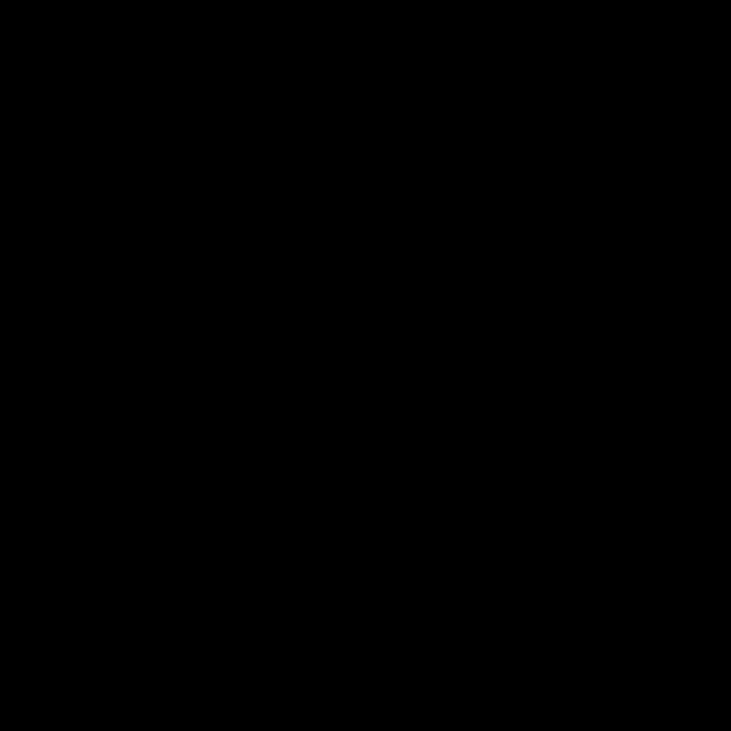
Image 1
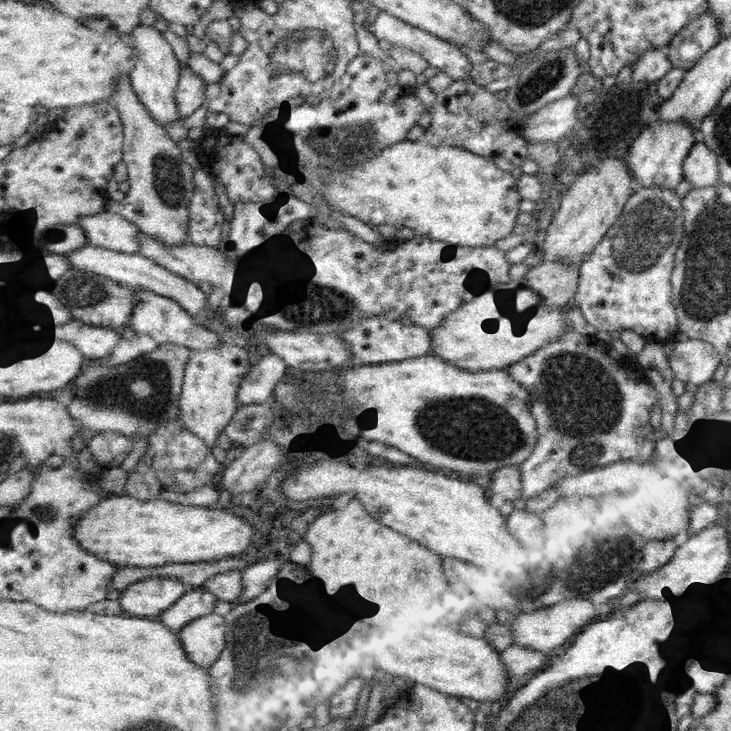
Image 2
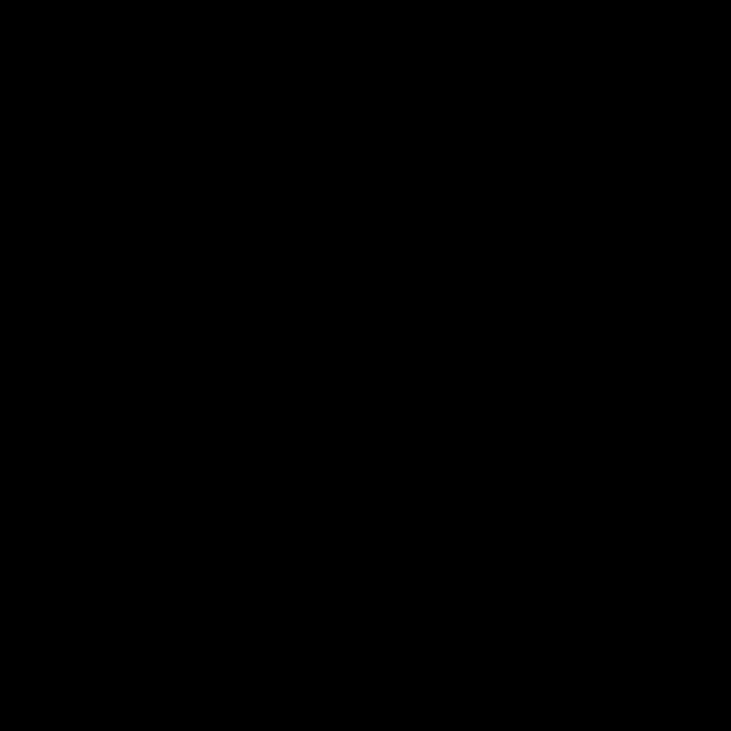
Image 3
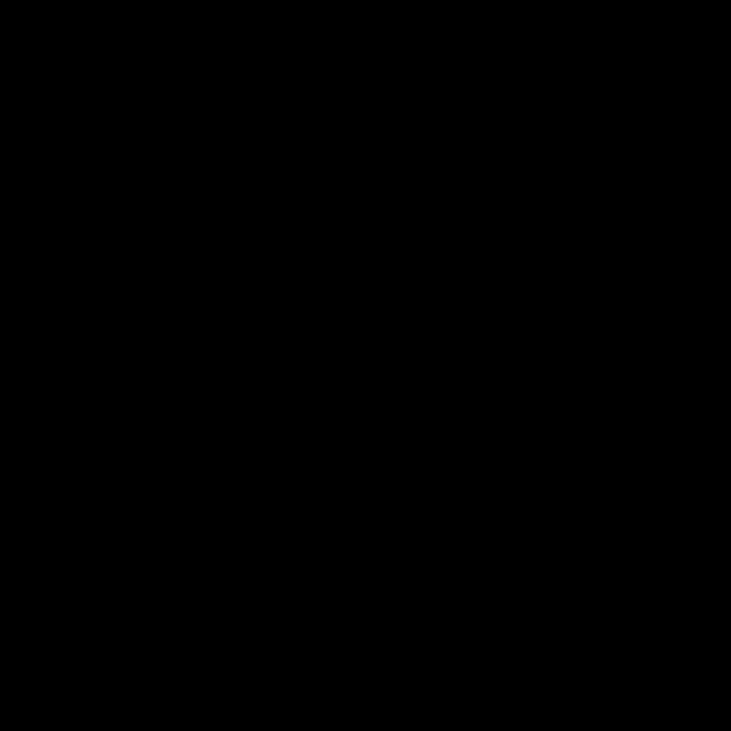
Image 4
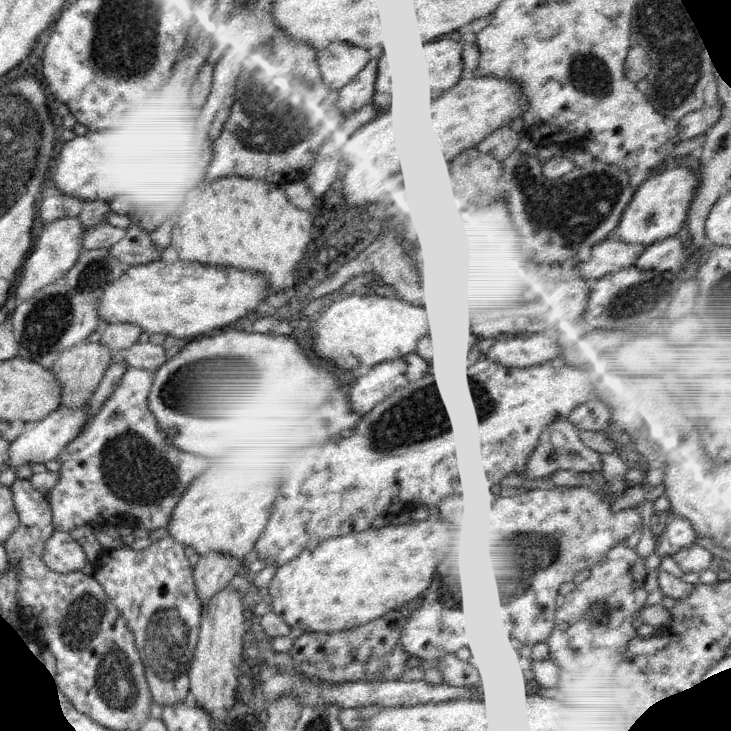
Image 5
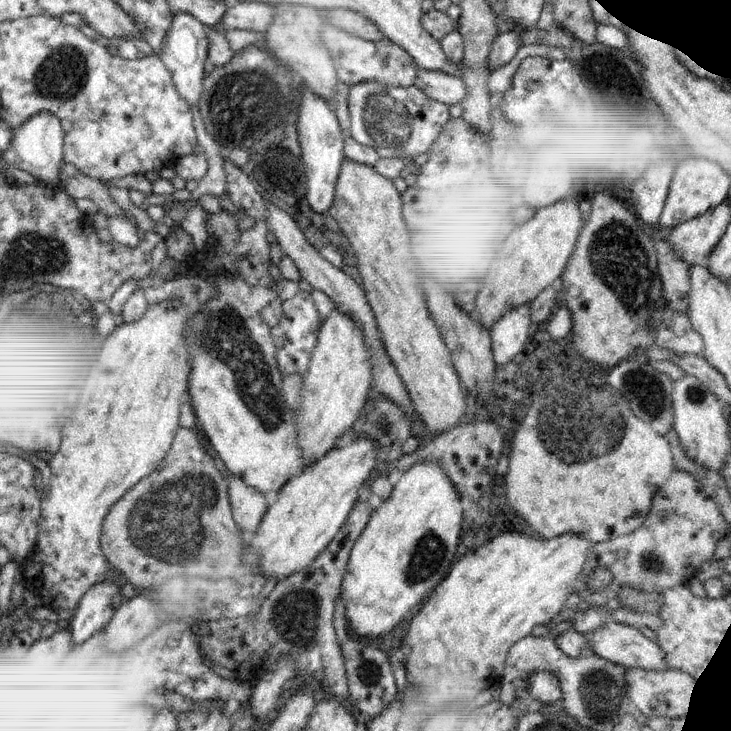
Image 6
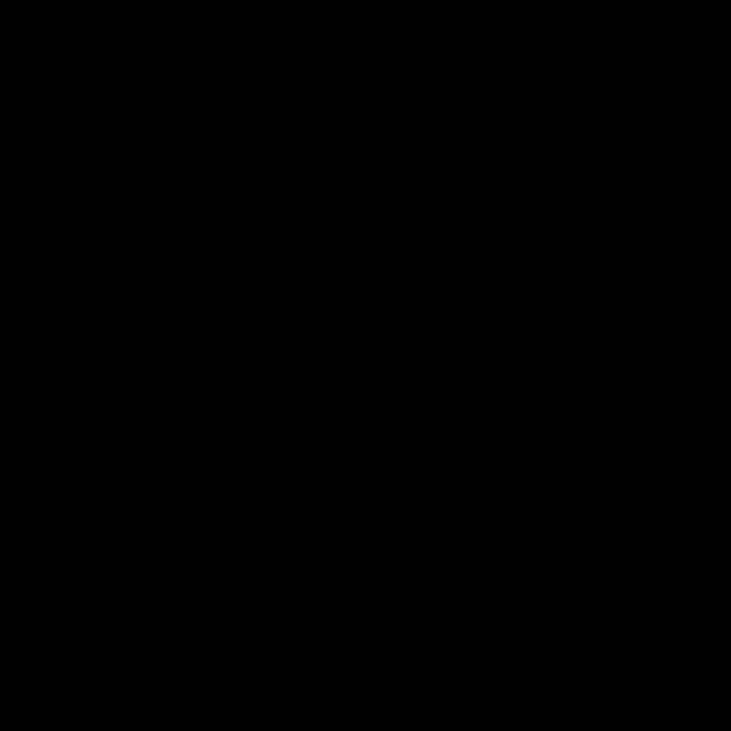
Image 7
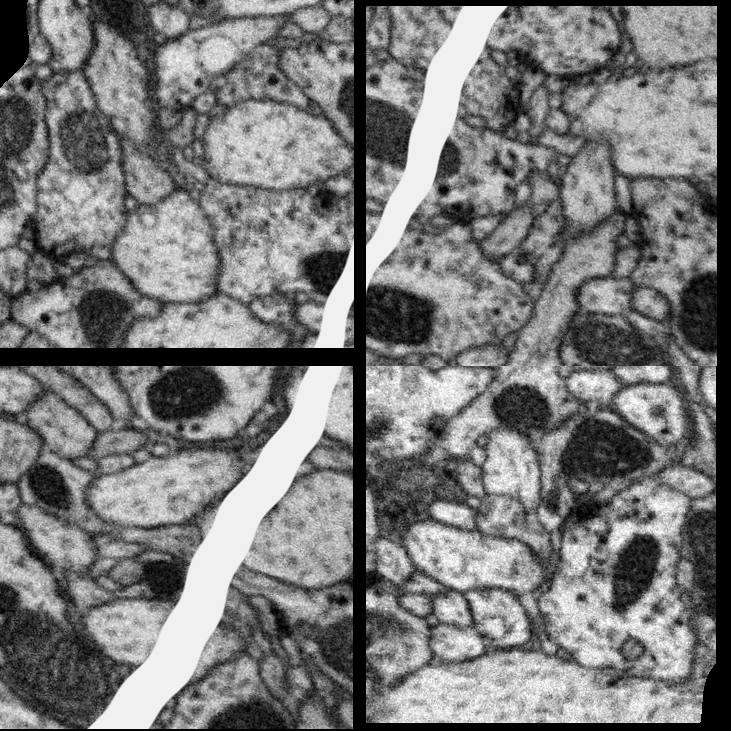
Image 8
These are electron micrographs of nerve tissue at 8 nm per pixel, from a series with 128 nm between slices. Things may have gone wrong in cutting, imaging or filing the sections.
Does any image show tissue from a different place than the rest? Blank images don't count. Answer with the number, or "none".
none

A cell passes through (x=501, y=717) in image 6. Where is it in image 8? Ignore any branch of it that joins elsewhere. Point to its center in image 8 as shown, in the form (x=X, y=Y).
(x=498, y=616)

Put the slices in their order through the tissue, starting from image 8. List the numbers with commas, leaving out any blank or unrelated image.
8, 5, 2, 6

